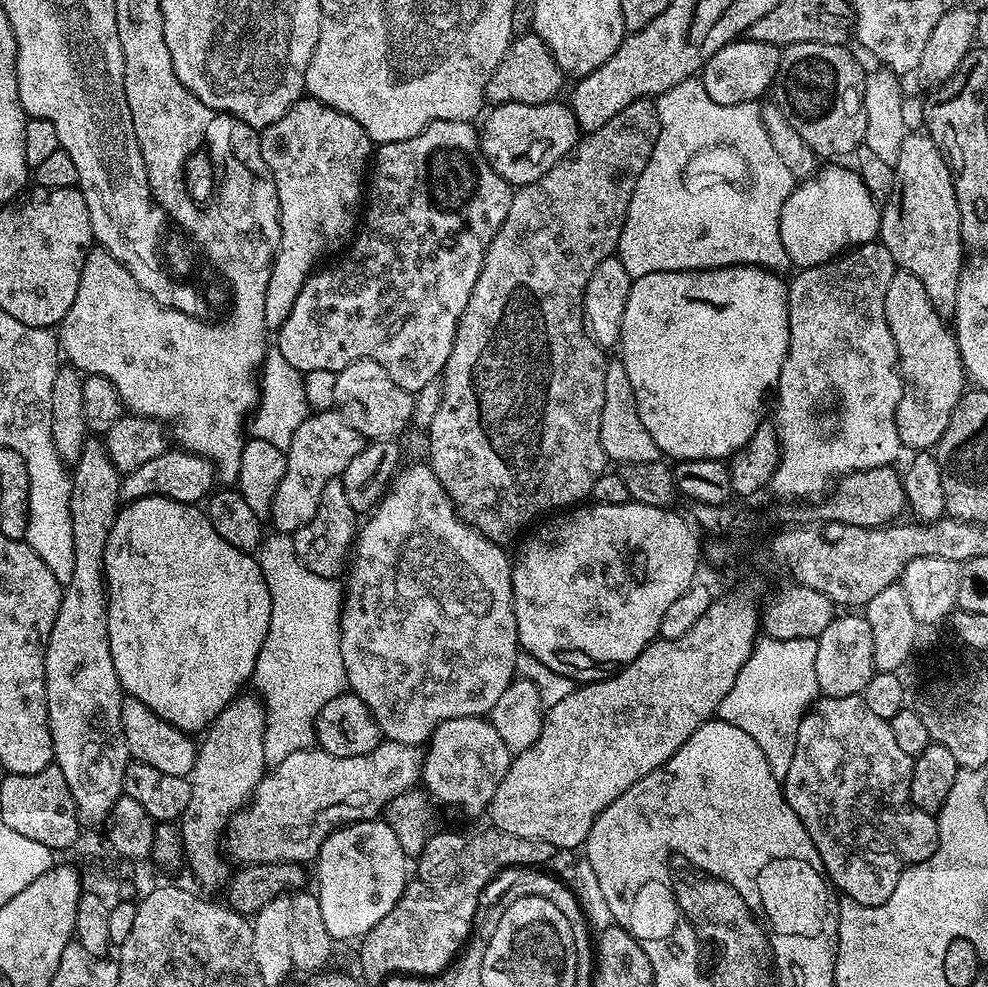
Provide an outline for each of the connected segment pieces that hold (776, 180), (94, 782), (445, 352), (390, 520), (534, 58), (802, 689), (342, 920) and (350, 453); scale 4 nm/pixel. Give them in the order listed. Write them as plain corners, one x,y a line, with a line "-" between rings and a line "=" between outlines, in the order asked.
696,78
678,82
678,86
655,97
654,103
658,110
660,133
664,142
674,140
678,144
678,140
682,140
682,134
684,134
684,142
688,142
688,152
691,153
694,149
700,148
700,144
706,138
738,141
744,156
748,156
748,164
752,164
752,173
756,175
756,189
749,200
740,196
740,192
731,190
726,190
726,198
713,200
702,198
702,196
694,198
688,196
684,188
680,188
679,176
670,178
670,174
660,170
664,166
656,166
656,162
646,162
646,170
642,170
634,186
634,194
630,198
620,241
616,243
618,259
626,268
626,274
635,278
655,272
701,272
707,268
729,268
739,264
752,264
755,268
766,268
769,272
777,274
783,273
783,268
789,267
790,261
786,254
786,246
782,246
780,237
780,211
793,190
794,177
790,174
790,170
786,170
782,158
778,158
778,153
770,142
770,134
766,134
764,129
764,123
758,118
753,118
753,105
716,104
=
85,439
82,446
82,454
78,462
71,469
72,489
70,490
70,526
74,526
74,574
70,574
70,582
63,585
58,606
58,618
54,618
54,626
48,635
48,644
44,648
44,685
46,686
46,702
48,703
48,725
52,735
52,754
54,763
62,770
66,777
66,786
70,786
70,794
76,803
76,815
79,816
81,825
85,829
96,828
107,821
114,802
124,790
122,778
126,774
126,766
130,763
128,747
126,746
126,734
122,730
122,702
125,691
118,682
118,670
114,670
114,658
110,658
110,642
108,641
108,594
104,579
104,555
106,554
106,538
110,538
110,530
116,521
116,514
122,507
120,499
120,477
122,473
110,462
110,454
106,450
103,439
=
439,120
426,125
414,138
379,145
375,149
374,163
370,168
370,179
366,184
366,211
362,216
362,227
359,229
354,243
347,249
347,252
349,251
348,257
341,264
336,264
333,268
326,269
325,272
317,271
309,276
308,281
302,286
302,290
290,310
290,318
286,318
286,322
278,330
278,336
280,336
278,347
283,357
287,362
290,362
291,366
294,366
295,370
303,374
309,374
309,372
335,374
341,372
346,366
350,366
350,362
355,360
373,360
387,370
390,378
394,378
394,382
398,382
398,386
402,386
413,394
422,391
428,384
437,383
450,358
450,350
454,346
456,331
460,325
462,314
466,310
466,304
470,302
470,294
478,282
478,274
482,270
484,256
488,253
488,247
494,242
494,238
506,218
506,210
510,210
513,191
513,185
507,184
489,166
488,160
480,148
480,133
477,125
467,120
=
427,462
421,464
412,464
401,467
397,471
389,489
384,494
384,499
376,505
374,511
367,517
368,520
363,521
362,527
359,529
358,535
354,541
354,559
350,564
350,571
347,573
346,581
348,580
348,588
346,584
346,591
344,592
344,603
340,613
340,645
342,646
342,662
346,666
346,678
348,679
348,688
358,698
362,698
362,702
366,702
366,706
370,710
370,714
374,718
374,722
378,722
381,733
387,739
394,742
402,742
403,744
415,744
417,746
423,745
429,738
432,737
432,732
439,724
446,722
450,718
470,718
471,716
487,717
491,708
503,693
506,688
513,682
514,677
517,675
516,658
521,651
520,639
518,638
518,626
514,618
514,594
512,593
512,560
504,553
505,549
501,545
496,544
492,540
488,540
481,534
477,528
473,528
463,516
458,514
458,509
453,504
451,498
446,494
446,490
442,486
442,482
438,482
438,478
434,474
432,465
=
529,30
517,35
512,44
502,54
502,62
498,62
498,70
490,74
490,82
486,86
485,101
489,105
522,102
523,104
546,104
557,99
560,87
566,83
564,71
558,66
552,52
542,38
=
757,639
746,666
738,670
738,678
734,678
730,694
722,698
716,711
719,719
730,726
738,726
738,730
750,734
750,738
758,742
762,754
766,754
766,762
770,762
770,774
781,782
794,759
798,726
820,691
818,674
814,674
817,654
815,640
=
382,818
337,827
322,842
314,867
314,891
322,906
322,919
336,942
359,941
394,909
410,883
410,858
=
329,410
309,414
302,426
294,434
293,441
287,448
288,469
282,474
282,482
278,486
278,494
274,494
270,523
280,534
295,534
310,518
314,518
314,510
318,510
318,498
322,498
322,489
326,482
343,477
346,466
350,466
353,458
364,449
365,438
361,432
354,430
342,413

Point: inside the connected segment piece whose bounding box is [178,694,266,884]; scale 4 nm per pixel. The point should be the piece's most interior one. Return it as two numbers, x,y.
231,760

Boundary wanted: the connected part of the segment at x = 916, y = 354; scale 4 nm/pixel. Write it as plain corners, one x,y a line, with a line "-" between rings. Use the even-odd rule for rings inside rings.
898,270
894,278
890,278
890,286
886,289
886,322
890,326
890,334
894,334
894,346
898,350
900,376
904,379
902,402
898,404
896,421
898,422
898,436
905,449
932,450
940,443
942,434
954,414
954,406
963,398
966,391
966,373
960,351
956,345
956,338
951,327
946,325
945,317
938,314
938,310
930,302
922,282
914,278
914,274

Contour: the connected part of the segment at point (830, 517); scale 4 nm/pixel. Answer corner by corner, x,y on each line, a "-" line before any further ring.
895,467
871,468
865,472
852,472
843,476
833,487
830,495
816,508
821,521
833,524
849,524
850,526
866,526
882,528
899,521
908,508
908,499
904,482

